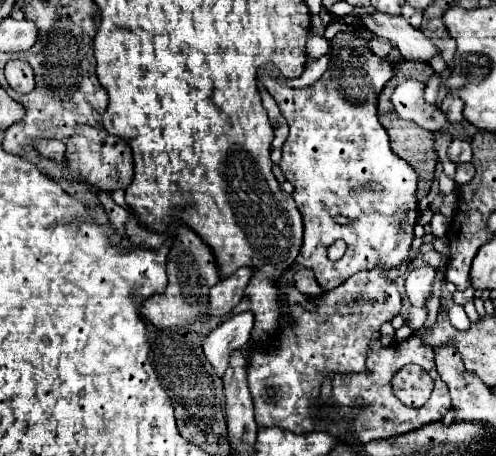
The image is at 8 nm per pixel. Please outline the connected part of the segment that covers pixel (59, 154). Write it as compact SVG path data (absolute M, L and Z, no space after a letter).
M34 140L32 142L34 150L40 152L44 158L50 158L54 162L64 162L64 154L66 154L66 146L58 140Z

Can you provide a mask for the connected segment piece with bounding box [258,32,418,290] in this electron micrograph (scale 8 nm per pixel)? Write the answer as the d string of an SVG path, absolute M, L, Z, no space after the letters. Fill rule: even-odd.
M354 32L338 34L332 44L334 56L328 70L318 82L308 88L284 88L278 84L276 78L264 76L264 72L278 72L274 66L264 66L258 72L258 78L264 82L270 96L276 100L280 114L288 120L290 126L290 134L282 146L280 168L284 178L294 184L292 198L304 218L304 244L300 248L296 264L310 268L316 276L316 282L324 290L340 286L352 274L362 270L372 270L376 266L384 266L384 270L398 268L404 260L408 260L408 252L414 240L414 226L418 222L418 202L414 194L418 176L408 162L404 162L390 150L388 134L376 116L378 94L382 92L384 84L394 76L392 66L388 60L372 54L366 40L354 38ZM336 214L346 216L350 224L336 224ZM338 238L346 242L348 250L342 260L328 262L326 248Z

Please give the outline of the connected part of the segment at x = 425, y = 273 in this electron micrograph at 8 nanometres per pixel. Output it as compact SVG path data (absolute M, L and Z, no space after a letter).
M432 266L414 268L406 276L406 294L408 294L408 300L412 302L412 306L424 306L426 298L430 296L430 290L432 290L434 276L436 276L436 270Z

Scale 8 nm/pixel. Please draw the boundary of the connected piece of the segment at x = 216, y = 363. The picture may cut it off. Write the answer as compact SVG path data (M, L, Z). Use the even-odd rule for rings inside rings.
M242 312L238 316L232 316L230 320L222 322L218 328L214 328L206 336L202 350L204 350L206 360L214 366L214 372L218 378L222 378L226 372L230 352L234 352L234 348L240 348L240 350L246 348L252 326L254 326L252 312Z

